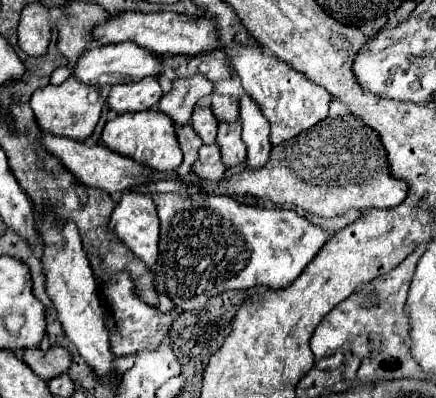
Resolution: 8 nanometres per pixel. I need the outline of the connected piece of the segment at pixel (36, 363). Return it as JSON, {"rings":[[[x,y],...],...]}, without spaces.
{"rings":[[[54,346],[50,348],[48,352],[40,350],[40,348],[32,348],[32,350],[26,350],[22,360],[40,376],[44,378],[46,382],[64,374],[70,364],[72,364],[72,354],[62,348],[62,346]]]}

